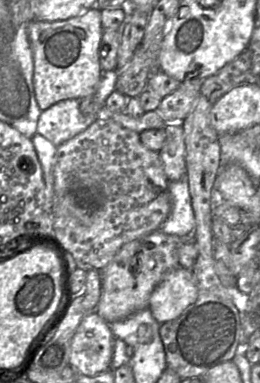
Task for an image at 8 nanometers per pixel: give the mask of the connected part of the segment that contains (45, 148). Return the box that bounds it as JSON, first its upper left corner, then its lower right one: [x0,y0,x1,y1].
[31,133,56,213]

